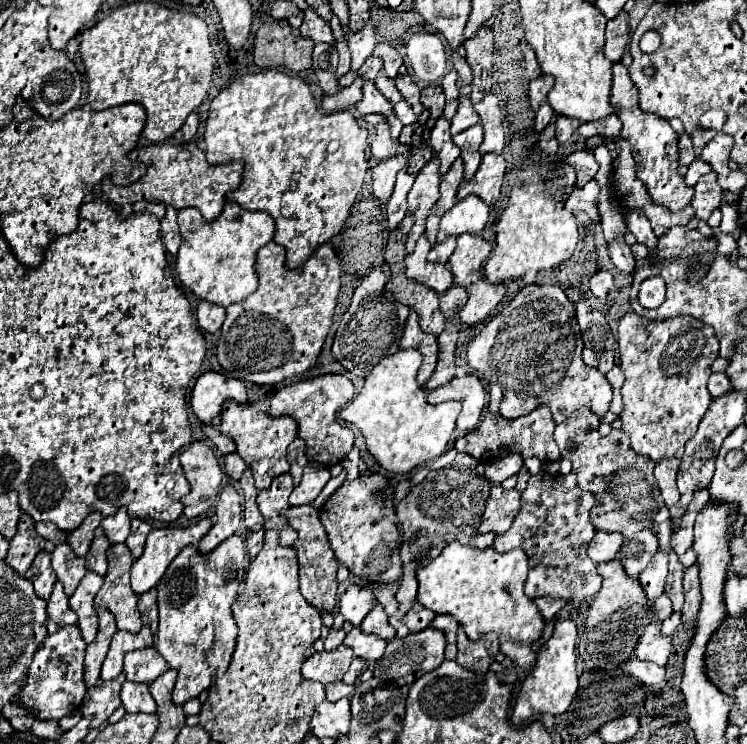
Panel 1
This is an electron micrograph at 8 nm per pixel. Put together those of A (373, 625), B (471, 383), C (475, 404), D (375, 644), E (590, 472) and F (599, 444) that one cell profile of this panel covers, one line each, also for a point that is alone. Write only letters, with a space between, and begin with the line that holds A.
A
B C
D
E F

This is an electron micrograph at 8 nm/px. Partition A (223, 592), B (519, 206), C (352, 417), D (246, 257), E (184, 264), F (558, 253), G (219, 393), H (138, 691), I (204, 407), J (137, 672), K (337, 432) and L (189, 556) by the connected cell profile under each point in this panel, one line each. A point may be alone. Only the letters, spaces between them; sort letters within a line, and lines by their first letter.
A L
B F
C
D E
G I
H
J
K

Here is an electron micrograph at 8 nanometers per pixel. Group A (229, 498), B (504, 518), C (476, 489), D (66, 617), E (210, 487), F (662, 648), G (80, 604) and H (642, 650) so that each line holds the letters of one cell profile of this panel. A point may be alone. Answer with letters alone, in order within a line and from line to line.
A
B
C
D
E
F H
G

